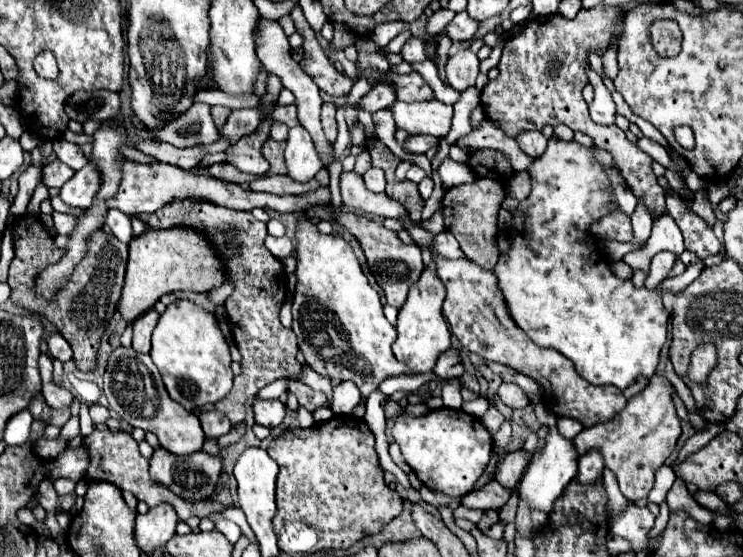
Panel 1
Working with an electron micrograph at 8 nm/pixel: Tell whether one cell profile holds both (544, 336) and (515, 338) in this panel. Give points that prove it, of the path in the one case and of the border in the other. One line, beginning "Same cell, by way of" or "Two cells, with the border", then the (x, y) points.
Two cells, with the border (508, 312), (517, 324), (517, 327), (520, 327), (531, 338), (533, 343), (542, 348), (557, 350), (564, 356)

